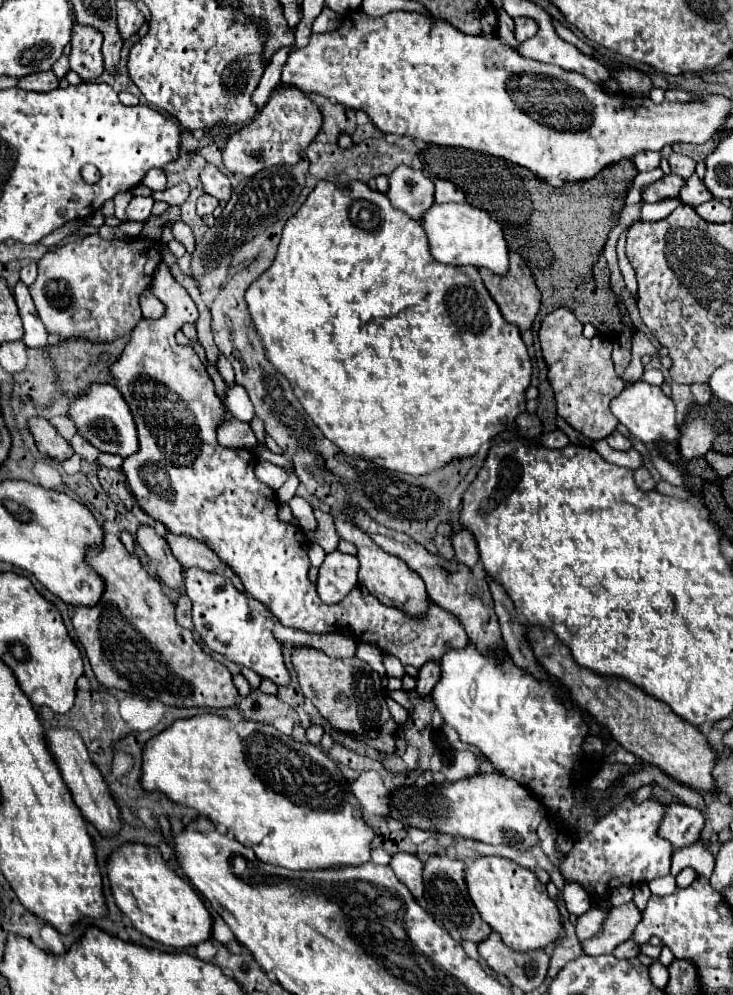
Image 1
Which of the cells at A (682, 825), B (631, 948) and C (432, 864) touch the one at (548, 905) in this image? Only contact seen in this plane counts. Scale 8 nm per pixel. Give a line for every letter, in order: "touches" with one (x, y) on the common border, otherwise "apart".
A: apart
B: apart
C: touches (472, 900)

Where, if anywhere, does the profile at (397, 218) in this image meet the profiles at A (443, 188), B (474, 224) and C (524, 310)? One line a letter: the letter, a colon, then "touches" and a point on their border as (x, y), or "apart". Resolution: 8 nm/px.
A: apart
B: touches (441, 261)
C: touches (496, 303)

